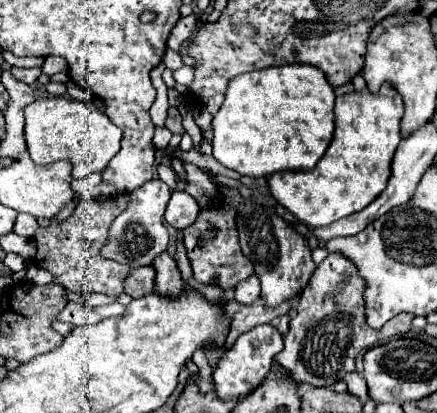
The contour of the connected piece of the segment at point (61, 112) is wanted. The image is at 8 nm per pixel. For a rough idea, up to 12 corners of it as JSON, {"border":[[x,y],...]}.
{"border":[[71,97],[25,109],[39,165],[65,159],[75,179],[103,171],[121,129]]}

